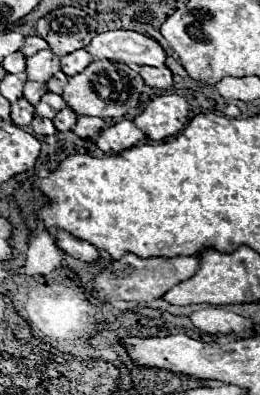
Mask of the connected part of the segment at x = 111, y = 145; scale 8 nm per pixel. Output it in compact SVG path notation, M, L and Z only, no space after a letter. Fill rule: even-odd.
M121 120L121 122L105 128L99 134L97 146L105 154L117 154L117 152L121 152L125 148L131 148L131 146L139 144L141 140L145 140L145 134L131 120Z

